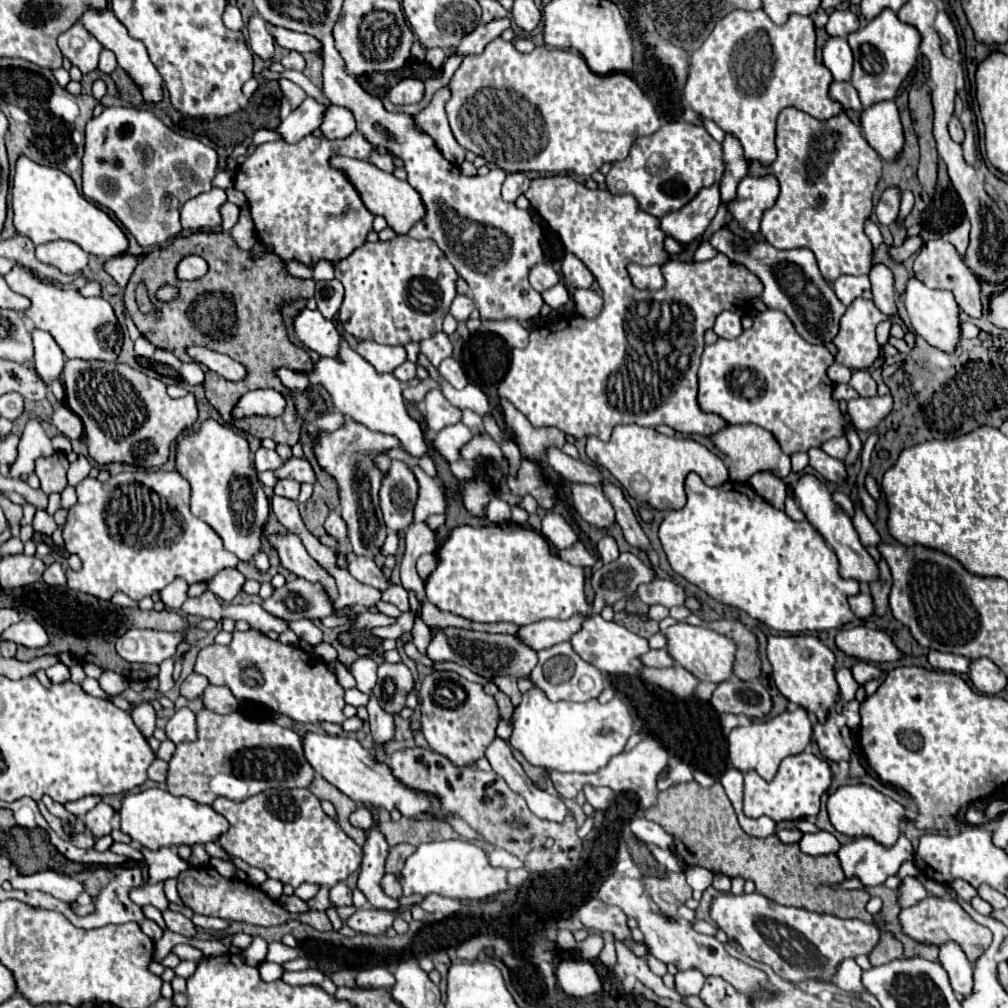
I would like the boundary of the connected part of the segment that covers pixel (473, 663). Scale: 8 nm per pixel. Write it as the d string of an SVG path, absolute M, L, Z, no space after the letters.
M439 628L439 632L435 630L427 648L427 656L431 660L459 662L461 666L467 666L469 670L481 676L487 676L487 670L493 676L505 676L505 674L517 676L521 692L533 686L529 680L523 680L523 676L527 676L537 664L537 652L529 650L529 646L521 646L521 642L517 642L517 638L509 634L487 634L487 632L473 632L463 628Z

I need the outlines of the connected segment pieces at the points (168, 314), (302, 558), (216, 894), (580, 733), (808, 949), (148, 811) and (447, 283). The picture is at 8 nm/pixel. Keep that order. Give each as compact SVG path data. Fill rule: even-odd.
M199 232L187 238L177 236L177 240L161 246L155 254L147 254L141 260L141 266L137 266L135 276L147 284L149 300L155 304L159 312L159 318L153 322L155 326L151 328L151 332L145 332L145 338L157 348L175 352L175 356L181 362L189 362L189 356L185 354L185 346L189 346L189 342L209 346L241 362L247 368L247 380L239 380L239 382L225 380L203 366L203 372L207 378L207 386L205 386L207 400L233 426L247 430L257 438L271 438L277 444L295 446L301 434L301 420L295 414L295 404L289 398L289 390L281 384L281 380L273 374L273 370L279 366L285 366L293 372L309 372L313 368L313 362L305 350L289 342L279 314L279 306L283 304L283 300L289 300L289 298L311 298L315 282L313 280L297 282L297 278L289 278L277 254L249 258L249 252L237 248L233 238L221 232L209 232L209 234ZM191 254L205 258L205 262L209 264L209 272L201 280L177 282L175 268L185 256L191 256ZM165 282L177 282L177 288L181 290L181 298L177 298L177 302L171 302L169 306L161 306L161 302L157 302L155 298L157 286L163 286ZM257 388L273 388L285 396L287 408L283 416L277 416L277 418L245 416L241 420L233 420L231 412L239 402L239 398L245 392L257 390Z
M269 534L267 542L279 554L283 568L293 572L295 576L309 578L311 582L325 582L325 586L329 586L329 594L333 594L333 600L337 598L337 586L333 582L333 576L317 566L313 558L309 558L305 546L301 546L301 540L295 534Z
M203 866L203 868L189 868L179 874L179 896L185 906L189 906L195 914L205 914L205 916L219 916L223 920L237 920L237 922L247 922L255 926L279 926L285 924L287 920L295 918L303 924L309 924L317 930L333 930L331 920L327 918L325 912L319 910L309 910L301 914L289 914L279 902L271 900L259 886L247 884L239 878L223 878L213 866Z
M533 686L523 694L523 700L513 714L513 734L509 744L517 748L533 766L557 772L591 774L607 766L611 756L625 750L631 728L631 710L621 700L611 700L605 704L601 704L597 698L587 702L553 702L541 688Z
M717 894L711 900L711 918L731 938L735 938L743 952L753 960L771 966L781 978L799 982L807 978L831 980L837 966L845 958L869 954L879 942L879 930L861 920L843 920L777 904L763 894Z
M149 788L137 794L127 794L121 800L121 832L129 834L141 846L157 850L163 846L179 844L205 844L217 840L227 828L229 822L225 816L215 812L211 806L203 806L187 796L173 796L161 788Z
M395 236L387 242L365 242L353 254L335 266L335 278L345 286L345 300L339 310L343 328L357 340L375 340L381 344L407 344L431 338L441 330L443 316L449 312L455 298L457 272L433 240L413 240L409 236Z

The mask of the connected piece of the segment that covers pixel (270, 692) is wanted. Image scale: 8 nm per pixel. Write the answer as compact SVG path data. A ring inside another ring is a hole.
M235 630L229 646L205 646L197 656L195 672L205 674L215 686L225 684L237 700L265 704L297 722L345 722L345 690L337 682L335 672L331 672L319 656L309 654L299 646L285 646L279 640L271 640L259 630Z

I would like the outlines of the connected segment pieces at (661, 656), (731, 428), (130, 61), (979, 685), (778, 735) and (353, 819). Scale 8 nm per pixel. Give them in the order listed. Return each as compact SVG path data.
M649 650L643 656L639 656L639 660L645 666L653 666L653 668L669 668L675 664L675 660L669 656L667 650Z
M727 424L709 438L727 456L731 480L735 482L747 482L757 472L771 472L777 478L785 478L791 472L789 456L781 454L781 448L777 446L777 442L773 442L773 436L755 424Z
M87 10L79 22L107 48L111 50L115 56L117 56L117 62L119 66L127 72L127 76L133 80L133 84L139 88L141 96L145 102L153 102L153 104L159 104L163 98L165 98L165 86L163 86L163 78L161 74L157 72L157 68L153 66L153 62L149 60L147 56L147 48L143 46L143 42L131 38L127 34L127 28L115 18L115 14L111 10L105 10L105 12L95 12L95 10Z
M989 658L971 660L969 680L983 694L999 694L1007 684L1007 678L1001 668L997 668Z
M797 706L797 708L785 710L783 714L779 714L775 718L733 728L727 738L729 740L729 758L731 758L733 766L739 768L741 772L757 770L761 774L761 778L773 780L781 760L803 752L807 748L807 744L811 742L811 734L813 734L813 724L809 720L809 714L805 708Z
M357 806L357 810L355 810L355 812L351 812L349 822L351 822L355 828L369 830L369 826L373 824L373 816L371 816L371 814L369 814L369 810L365 810L363 806Z

